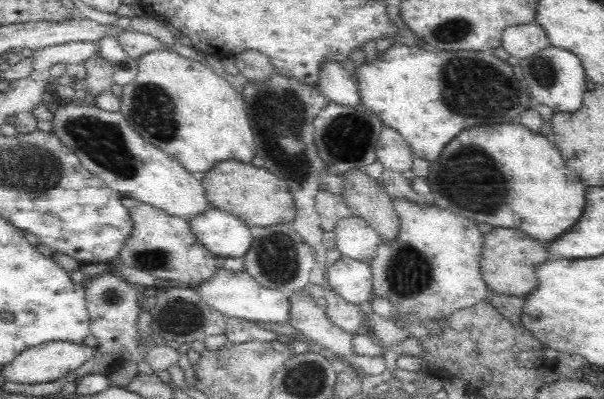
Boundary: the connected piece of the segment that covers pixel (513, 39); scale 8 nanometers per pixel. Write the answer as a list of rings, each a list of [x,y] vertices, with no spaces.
[[[534,19],[523,25],[509,26],[502,35],[502,46],[509,57],[525,59],[550,46],[543,28]]]

